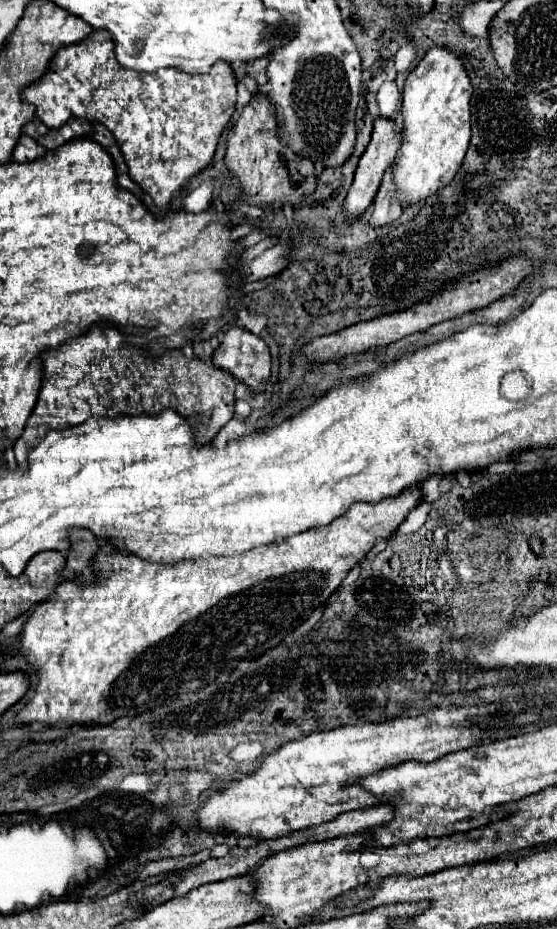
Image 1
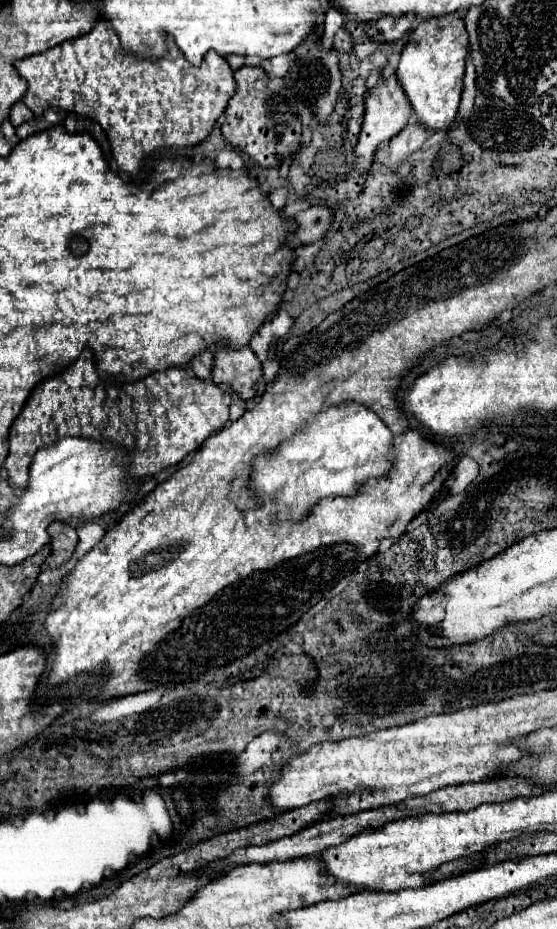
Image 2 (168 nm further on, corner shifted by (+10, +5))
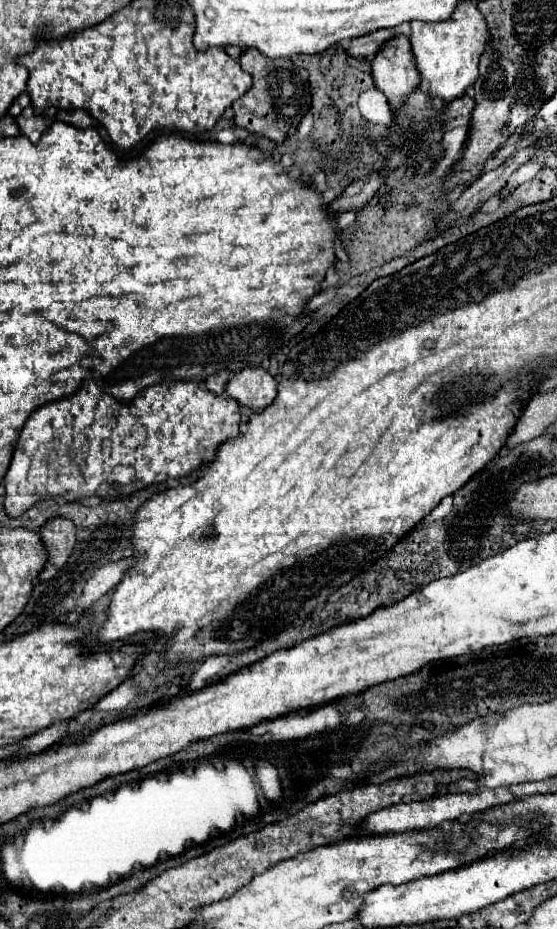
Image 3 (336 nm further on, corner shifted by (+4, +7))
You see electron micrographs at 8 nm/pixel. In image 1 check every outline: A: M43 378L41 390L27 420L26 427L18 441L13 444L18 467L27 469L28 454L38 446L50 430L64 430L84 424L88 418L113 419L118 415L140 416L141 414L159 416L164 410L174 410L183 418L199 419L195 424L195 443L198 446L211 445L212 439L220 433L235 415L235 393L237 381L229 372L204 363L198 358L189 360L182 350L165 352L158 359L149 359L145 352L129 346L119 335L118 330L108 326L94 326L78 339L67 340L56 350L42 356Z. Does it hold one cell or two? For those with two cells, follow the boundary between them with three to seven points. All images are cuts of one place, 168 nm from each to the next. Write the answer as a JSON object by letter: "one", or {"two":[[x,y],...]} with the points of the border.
{"A":"one"}

